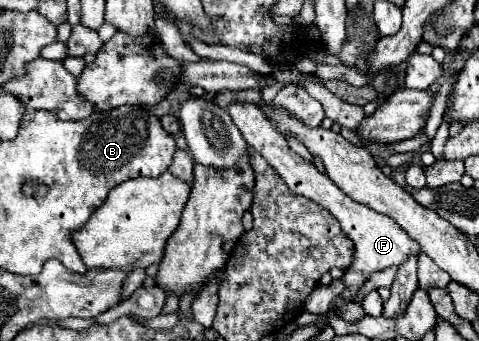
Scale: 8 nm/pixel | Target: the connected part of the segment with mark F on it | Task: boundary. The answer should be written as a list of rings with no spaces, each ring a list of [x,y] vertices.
[[[238,102],[230,104],[228,114],[232,116],[234,124],[242,132],[248,146],[252,150],[256,150],[258,154],[262,154],[272,168],[276,168],[276,172],[282,176],[282,180],[288,184],[288,188],[292,192],[298,192],[298,194],[314,200],[316,204],[326,208],[332,216],[336,216],[344,234],[354,242],[354,260],[344,270],[344,276],[342,276],[342,282],[344,282],[346,288],[340,296],[346,302],[352,302],[356,298],[356,294],[360,292],[360,288],[364,286],[364,282],[368,280],[368,276],[372,272],[384,270],[388,266],[400,266],[410,256],[420,256],[422,254],[420,244],[416,244],[416,240],[410,240],[408,232],[404,232],[404,228],[400,228],[400,224],[396,224],[396,220],[392,220],[390,216],[384,216],[384,214],[352,200],[326,174],[318,172],[312,162],[306,162],[298,154],[294,154],[288,148],[286,138],[280,136],[280,132],[276,132],[276,128],[272,128],[272,124],[266,120],[264,112],[256,104],[238,104]]]

